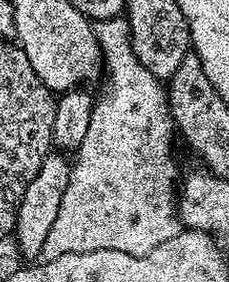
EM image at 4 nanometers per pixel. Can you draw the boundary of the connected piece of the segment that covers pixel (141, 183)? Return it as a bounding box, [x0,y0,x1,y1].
[46,17,179,259]

